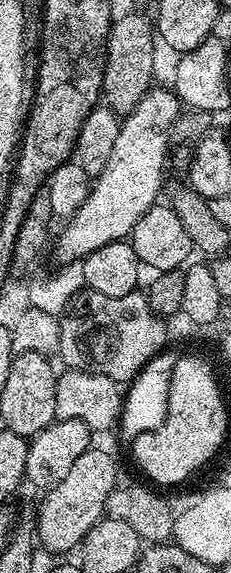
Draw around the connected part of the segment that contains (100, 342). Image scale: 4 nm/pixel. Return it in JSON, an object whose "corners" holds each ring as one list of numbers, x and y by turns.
{"corners":[[84,288,82,291,75,294,71,299,70,305,67,306,65,312,62,314,60,325,60,343,57,352,58,359,60,358,64,362,62,363,68,369,88,369,90,373,96,373,97,375,105,375,109,379,118,381,120,383,130,383,136,376,142,371,150,360,153,360,158,353,164,351,165,346,168,344,166,327,164,318,158,317,153,311,153,307,149,307,149,299,146,292,136,291,129,295,101,295,97,291]]}

